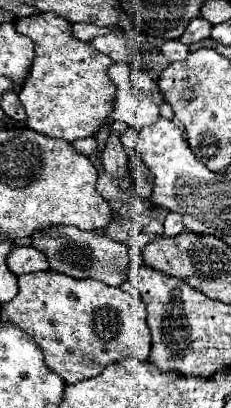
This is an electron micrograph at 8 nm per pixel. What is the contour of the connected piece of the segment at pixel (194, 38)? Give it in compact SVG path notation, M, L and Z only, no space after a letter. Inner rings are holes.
M198 17L198 19L192 19L192 21L188 23L188 27L186 27L186 31L182 33L180 41L182 41L184 45L192 45L192 43L198 43L198 41L208 39L208 37L210 37L210 31L212 31L212 23L206 21L206 19L202 19L202 17Z

